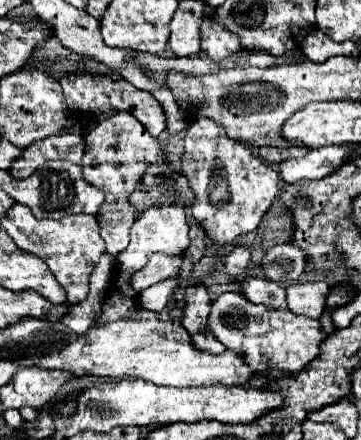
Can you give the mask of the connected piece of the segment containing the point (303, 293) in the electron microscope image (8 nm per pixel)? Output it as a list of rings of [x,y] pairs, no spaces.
[[[304,282],[286,286],[286,304],[294,314],[320,318],[326,308],[330,286],[326,282]]]

